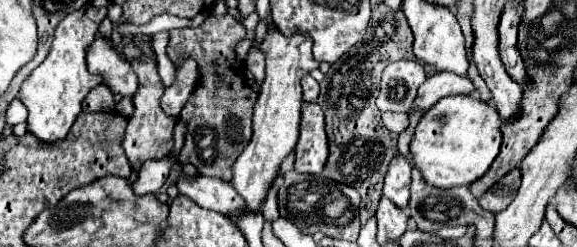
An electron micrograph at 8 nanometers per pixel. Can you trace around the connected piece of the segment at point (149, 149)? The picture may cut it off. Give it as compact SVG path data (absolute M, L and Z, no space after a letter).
M135 35L133 45L139 49L139 57L131 59L129 63L139 79L139 89L137 89L137 95L133 97L135 113L129 117L129 125L127 125L125 137L123 137L123 149L127 153L131 167L137 171L147 159L163 159L167 155L167 151L173 149L173 127L175 127L177 119L167 115L159 105L165 85L157 73L157 59L155 59L157 55L153 51L153 37L151 35Z

